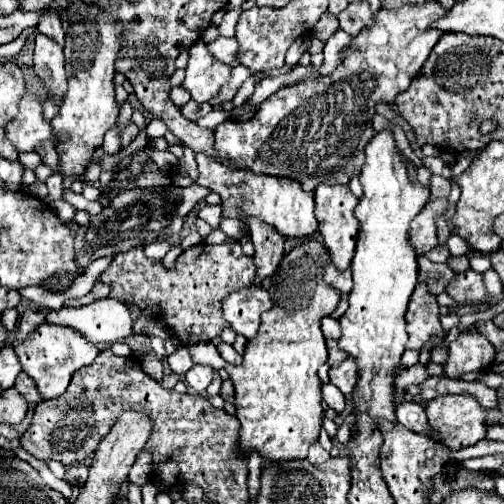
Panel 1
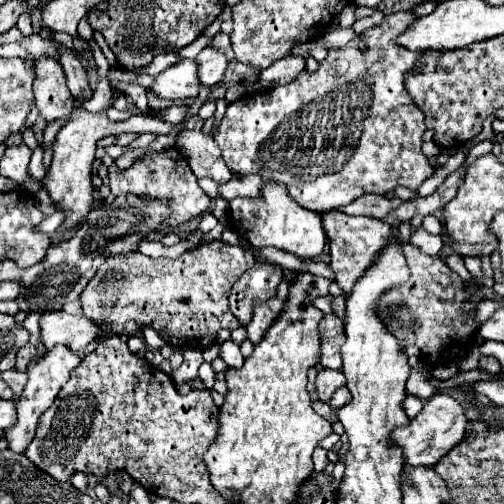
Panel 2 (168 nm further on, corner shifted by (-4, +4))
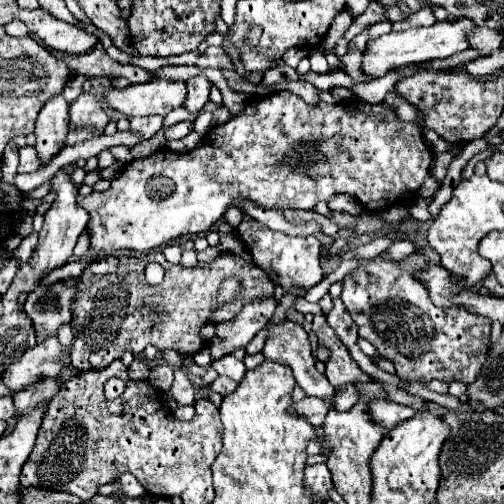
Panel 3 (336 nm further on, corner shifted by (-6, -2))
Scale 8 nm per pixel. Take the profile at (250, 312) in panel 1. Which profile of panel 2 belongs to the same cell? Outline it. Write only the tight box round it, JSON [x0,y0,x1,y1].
[245,298,283,344]

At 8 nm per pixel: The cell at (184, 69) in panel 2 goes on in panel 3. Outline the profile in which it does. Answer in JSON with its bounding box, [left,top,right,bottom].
[103,80,187,118]

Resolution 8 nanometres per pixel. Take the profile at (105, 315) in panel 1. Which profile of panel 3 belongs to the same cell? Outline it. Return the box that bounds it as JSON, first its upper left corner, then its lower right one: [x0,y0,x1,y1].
[1,336,61,392]

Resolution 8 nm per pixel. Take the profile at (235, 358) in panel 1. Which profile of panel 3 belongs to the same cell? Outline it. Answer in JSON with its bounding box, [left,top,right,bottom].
[211,356,247,382]

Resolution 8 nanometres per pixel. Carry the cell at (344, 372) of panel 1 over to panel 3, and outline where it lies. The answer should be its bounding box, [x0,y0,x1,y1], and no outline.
[287,398,331,426]

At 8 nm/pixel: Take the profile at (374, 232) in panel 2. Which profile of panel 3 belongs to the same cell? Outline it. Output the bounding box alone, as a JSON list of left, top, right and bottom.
[341,254,491,384]

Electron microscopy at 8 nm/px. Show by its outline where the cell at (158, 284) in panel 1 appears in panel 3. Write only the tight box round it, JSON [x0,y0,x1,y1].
[71,252,275,372]

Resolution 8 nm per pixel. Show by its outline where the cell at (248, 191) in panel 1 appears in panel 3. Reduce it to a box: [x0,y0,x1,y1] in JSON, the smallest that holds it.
[237,214,323,294]

